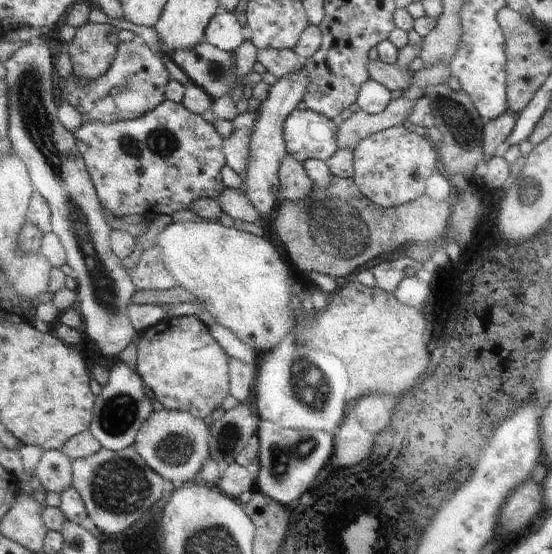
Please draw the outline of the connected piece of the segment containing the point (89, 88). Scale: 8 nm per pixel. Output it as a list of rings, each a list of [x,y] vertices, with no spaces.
[[[136,38],[131,42],[120,42],[118,54],[110,70],[103,77],[79,79],[71,72],[63,83],[60,97],[83,115],[84,122],[115,123],[143,117],[165,102],[170,81],[169,71],[161,61],[161,56],[157,55],[145,41]]]

